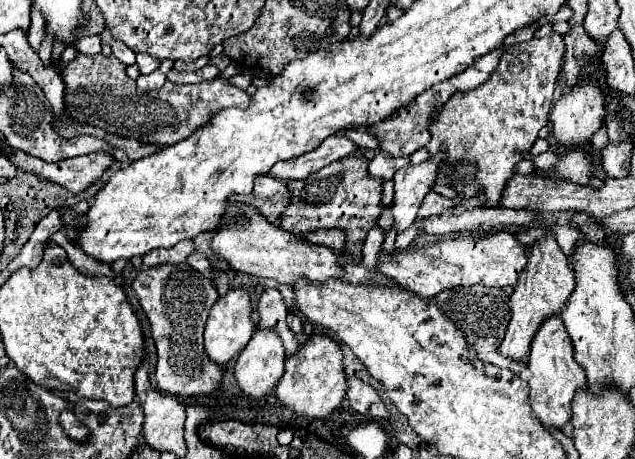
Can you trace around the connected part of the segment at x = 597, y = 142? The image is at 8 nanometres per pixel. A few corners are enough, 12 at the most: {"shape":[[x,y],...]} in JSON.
{"shape":[[606,125],[594,133],[591,143],[595,151],[601,151],[608,142]]}

